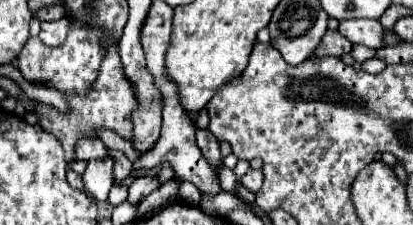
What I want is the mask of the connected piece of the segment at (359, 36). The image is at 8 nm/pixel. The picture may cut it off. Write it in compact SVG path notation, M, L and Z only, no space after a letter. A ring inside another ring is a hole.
M345 19L339 23L339 33L353 43L363 43L373 49L385 47L383 27L375 19Z

